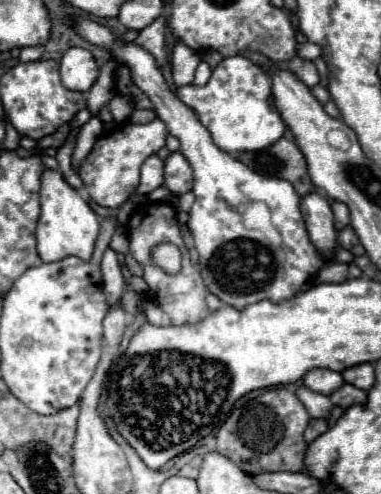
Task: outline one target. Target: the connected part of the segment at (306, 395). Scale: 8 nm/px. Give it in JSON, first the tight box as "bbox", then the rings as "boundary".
{"bbox":[296,386,334,418],"boundary":[[[306,386],[296,388],[296,396],[298,396],[298,400],[306,406],[308,414],[310,414],[312,418],[328,418],[328,416],[330,416],[330,410],[332,410],[334,404],[330,402],[328,396],[318,394],[318,392],[312,392],[312,390],[308,390]]]}

